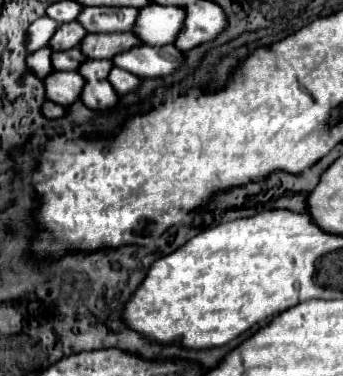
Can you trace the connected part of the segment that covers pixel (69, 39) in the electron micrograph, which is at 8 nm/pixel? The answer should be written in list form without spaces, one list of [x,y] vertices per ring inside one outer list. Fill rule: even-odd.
[[[71,21],[67,25],[59,25],[59,29],[55,31],[55,37],[51,39],[51,49],[65,51],[71,47],[79,47],[85,35],[87,35],[87,31],[77,21]]]

